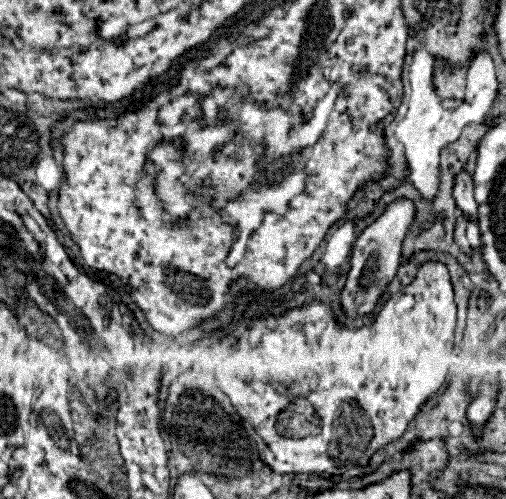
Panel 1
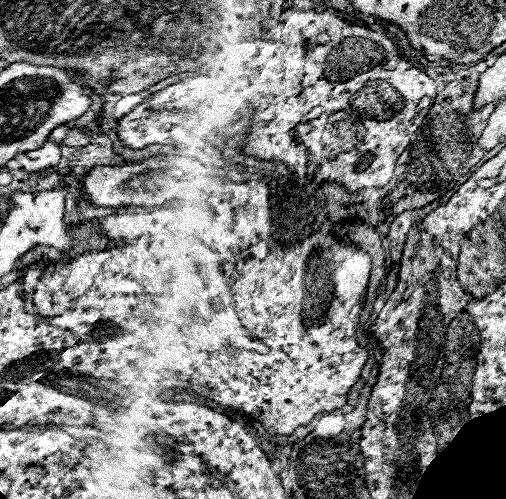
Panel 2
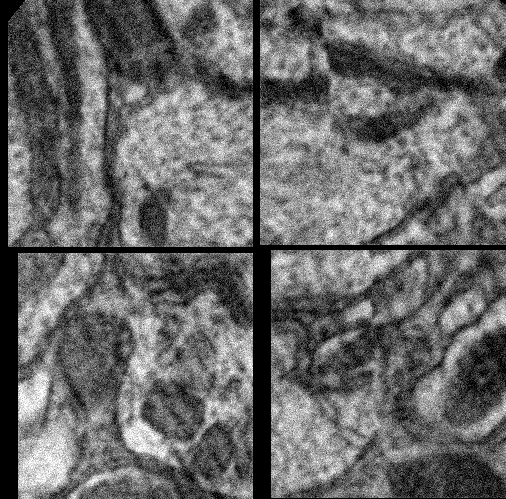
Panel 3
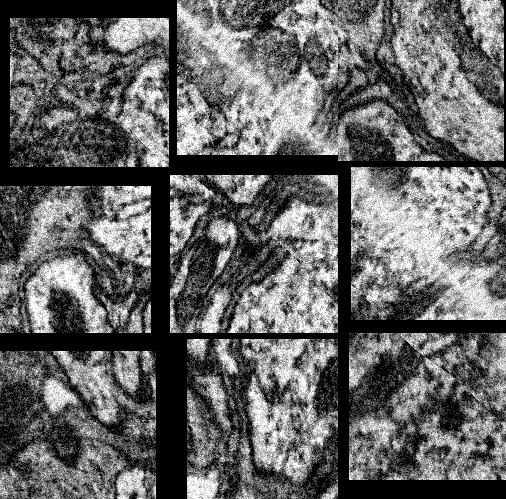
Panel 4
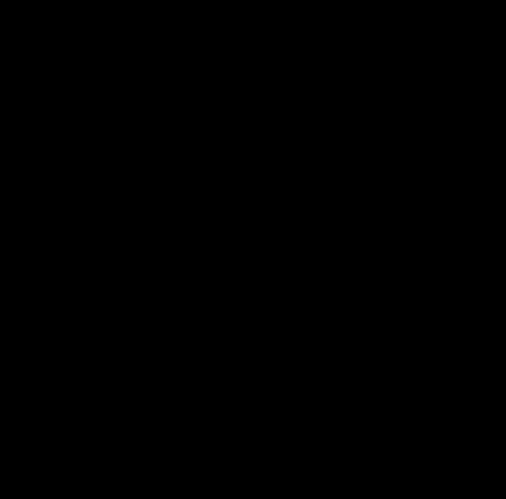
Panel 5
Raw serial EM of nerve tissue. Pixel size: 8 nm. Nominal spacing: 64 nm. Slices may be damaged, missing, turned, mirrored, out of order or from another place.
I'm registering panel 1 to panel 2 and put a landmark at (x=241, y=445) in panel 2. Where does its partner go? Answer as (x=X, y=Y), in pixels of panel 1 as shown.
(x=98, y=92)

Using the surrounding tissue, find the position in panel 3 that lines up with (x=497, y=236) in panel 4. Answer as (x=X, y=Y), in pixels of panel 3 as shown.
(x=170, y=77)

